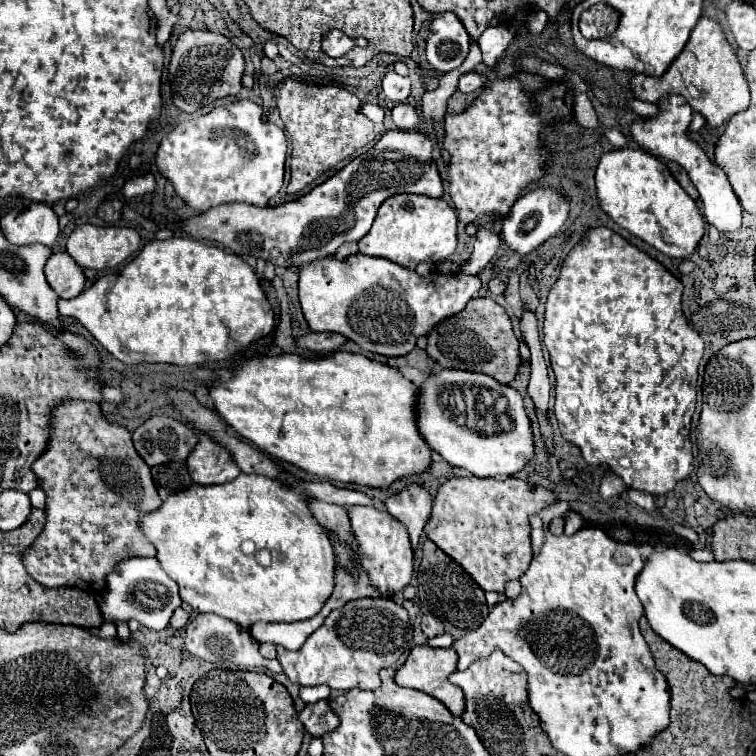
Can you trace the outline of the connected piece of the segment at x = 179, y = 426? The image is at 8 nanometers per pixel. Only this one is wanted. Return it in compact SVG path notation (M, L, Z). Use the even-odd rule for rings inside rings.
M155 415L133 433L133 445L149 467L185 461L195 443L197 431L169 415Z

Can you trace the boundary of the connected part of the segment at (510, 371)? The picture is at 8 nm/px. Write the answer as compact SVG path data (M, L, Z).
M473 297L459 315L453 315L447 321L439 323L429 333L427 341L427 355L443 369L485 373L503 385L513 381L521 365L519 341L511 329L511 319L505 309L491 297Z

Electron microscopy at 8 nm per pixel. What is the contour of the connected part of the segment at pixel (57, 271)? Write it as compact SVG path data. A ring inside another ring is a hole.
M53 253L45 265L45 277L61 299L75 299L85 287L83 269L73 263L69 253Z

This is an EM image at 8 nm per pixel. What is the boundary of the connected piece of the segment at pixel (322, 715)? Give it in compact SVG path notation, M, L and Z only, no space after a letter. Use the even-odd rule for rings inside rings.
M327 699L305 705L305 709L299 713L299 719L311 737L323 737L325 733L339 727L339 717L333 713Z

